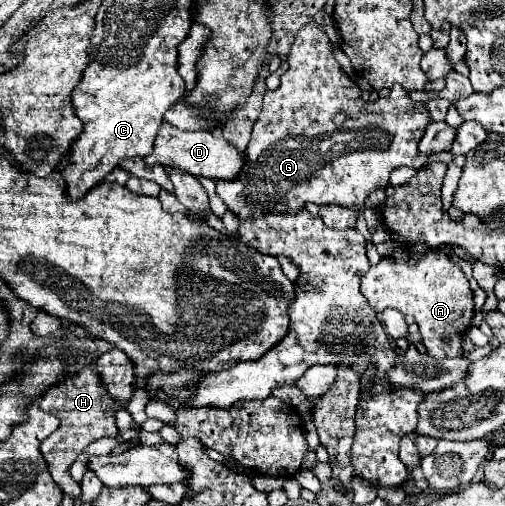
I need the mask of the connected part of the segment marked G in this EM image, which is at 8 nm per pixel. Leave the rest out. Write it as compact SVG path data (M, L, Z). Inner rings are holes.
M310 21L302 27L288 53L290 69L280 77L280 87L276 91L266 91L262 101L262 111L254 121L252 139L246 147L246 167L242 175L230 181L216 181L216 193L226 203L240 221L258 219L266 213L294 213L302 211L308 201L324 207L328 203L338 203L340 207L350 207L360 211L364 199L380 187L388 185L390 173L396 167L424 167L428 157L418 153L418 141L424 135L426 125L432 121L428 109L412 101L406 89L394 85L390 95L368 103L360 97L358 85L340 71L338 61L330 49L330 41L324 31Z

